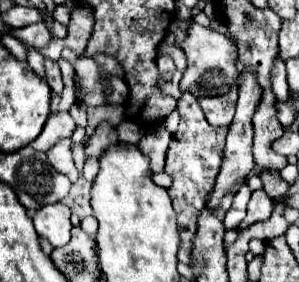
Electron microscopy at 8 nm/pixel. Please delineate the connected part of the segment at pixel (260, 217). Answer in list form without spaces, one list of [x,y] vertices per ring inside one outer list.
[[[257,190],[253,192],[251,196],[251,202],[247,206],[247,218],[239,224],[239,228],[247,228],[255,222],[263,222],[263,220],[269,220],[271,218],[271,212],[273,212],[273,202],[271,198],[265,194],[265,190]]]

